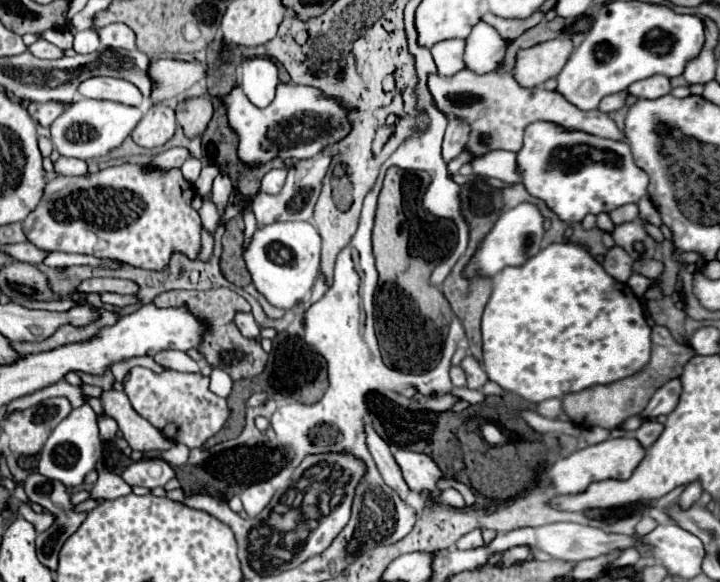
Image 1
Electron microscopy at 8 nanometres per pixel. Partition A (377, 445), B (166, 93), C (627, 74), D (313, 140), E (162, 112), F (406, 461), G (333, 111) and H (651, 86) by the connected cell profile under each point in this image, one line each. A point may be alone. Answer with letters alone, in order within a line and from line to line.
A
B
C
D G
E
F
H

